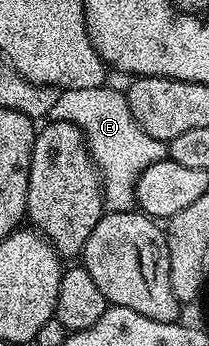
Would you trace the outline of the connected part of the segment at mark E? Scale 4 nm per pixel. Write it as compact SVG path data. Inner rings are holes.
M111 86L59 91L49 115L52 120L60 123L71 123L83 134L87 153L103 185L106 210L129 211L136 206L135 186L139 175L145 173L149 165L167 158L167 144L162 139L149 137L149 133L145 133L145 129L133 121L126 94L120 88L118 91Z

